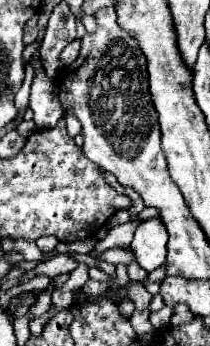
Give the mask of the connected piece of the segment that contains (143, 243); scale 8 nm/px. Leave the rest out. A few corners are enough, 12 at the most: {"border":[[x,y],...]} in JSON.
{"border":[[159,218],[137,226],[131,250],[153,272],[167,256],[167,230]]}

